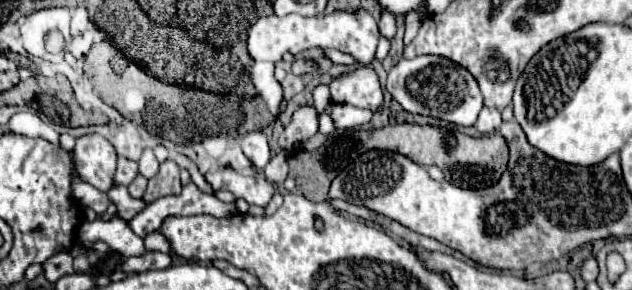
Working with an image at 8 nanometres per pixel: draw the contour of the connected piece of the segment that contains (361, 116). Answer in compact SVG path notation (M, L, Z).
M336 104L330 112L334 126L336 129L352 129L356 126L366 124L372 120L372 112L370 110L362 110L356 106L348 106L348 104Z

